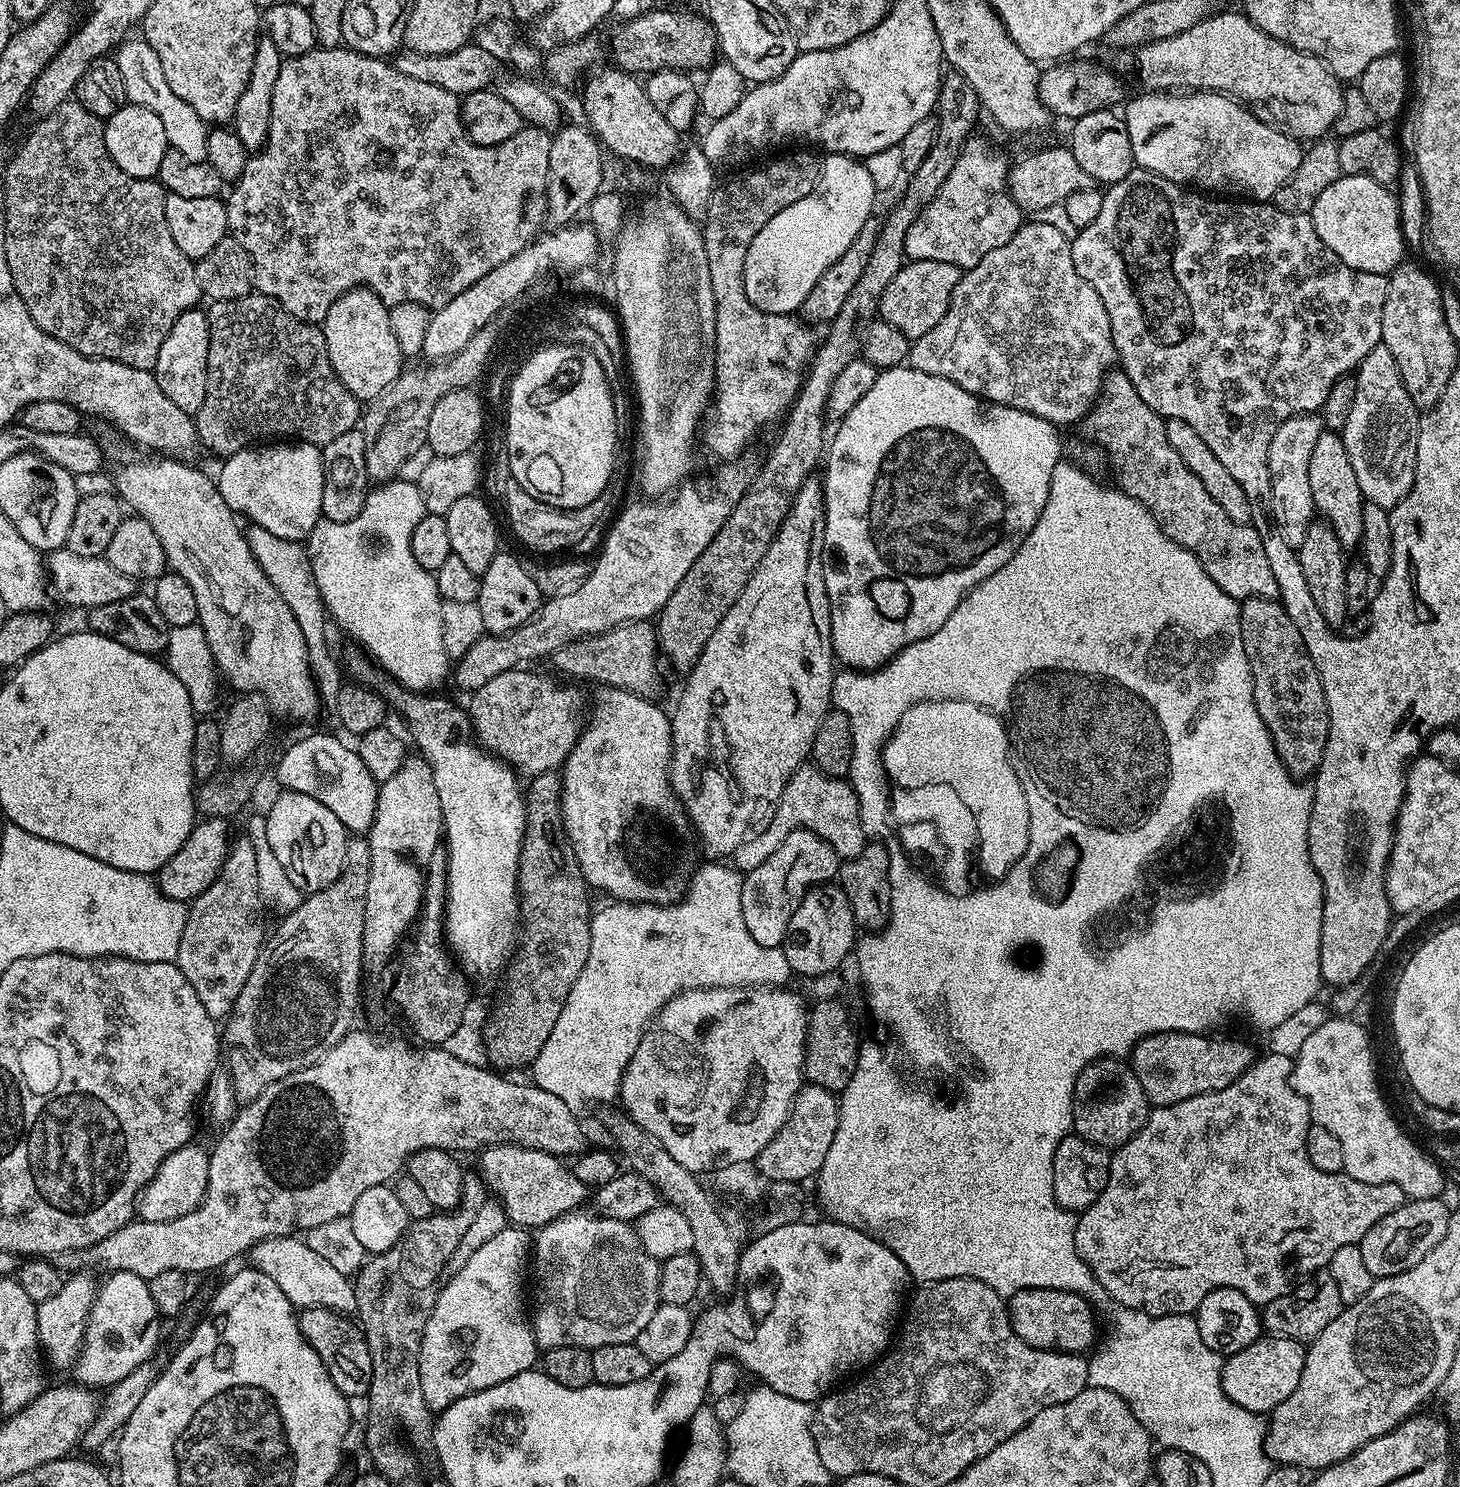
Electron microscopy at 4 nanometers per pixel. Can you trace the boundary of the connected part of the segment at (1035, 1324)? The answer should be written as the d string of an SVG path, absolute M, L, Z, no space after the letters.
M1027 1288L1007 1297L1006 1303L1014 1334L1018 1334L1022 1342L1035 1348L1081 1354L1087 1353L1093 1347L1091 1344L1096 1340L1097 1313L1092 1305L1078 1294L1053 1288Z

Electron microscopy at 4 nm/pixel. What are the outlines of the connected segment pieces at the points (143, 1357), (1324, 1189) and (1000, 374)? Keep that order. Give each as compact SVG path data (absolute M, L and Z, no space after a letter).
M113 1272L105 1284L99 1285L96 1300L86 1322L84 1341L74 1365L75 1379L84 1387L107 1390L130 1370L142 1366L142 1362L153 1359L156 1343L160 1340L160 1311L150 1298L148 1282L138 1274Z
M1271 1051L1265 1055L1261 1060L1259 1057L1247 1072L1222 1090L1188 1097L1176 1105L1153 1107L1138 1134L1134 1134L1134 1138L1130 1138L1121 1148L1111 1153L1106 1186L1099 1198L1085 1212L1079 1213L1074 1242L1076 1253L1083 1258L1094 1278L1098 1278L1098 1282L1119 1307L1142 1310L1152 1316L1186 1316L1195 1313L1206 1294L1219 1288L1238 1290L1246 1294L1246 1298L1250 1298L1250 1302L1257 1306L1269 1304L1283 1292L1289 1291L1288 1271L1295 1266L1296 1256L1300 1259L1300 1268L1304 1274L1315 1273L1328 1265L1334 1250L1342 1250L1342 1246L1347 1244L1359 1244L1366 1230L1370 1230L1370 1226L1374 1226L1379 1220L1386 1218L1386 1214L1398 1210L1406 1203L1403 1190L1390 1182L1358 1182L1345 1176L1343 1172L1318 1170L1318 1166L1310 1162L1306 1154L1306 1134L1309 1124L1312 1123L1312 1116L1308 1113L1308 1104L1296 1093L1296 1087L1292 1085L1294 1060Z
M1024 222L1006 246L990 250L978 266L961 275L942 322L911 341L907 363L922 374L946 378L989 404L1010 406L1063 426L1083 421L1092 411L1104 378L1117 360L1110 314L1106 314L1098 290L1074 270L1069 237L1058 234L1054 226Z

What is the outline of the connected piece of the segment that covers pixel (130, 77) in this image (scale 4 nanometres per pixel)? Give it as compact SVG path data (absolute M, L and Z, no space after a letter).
M143 38L132 39L125 39L114 52L116 65L122 73L122 86L127 103L154 110L154 114L162 118L162 130L166 130L169 148L178 150L178 154L186 154L186 158L191 160L207 161L206 138L209 125L198 114L198 110L190 106L190 102L182 102L182 98L178 98L174 90L170 90L170 82L166 82L166 74L162 74L162 62L158 54L154 54L148 41Z

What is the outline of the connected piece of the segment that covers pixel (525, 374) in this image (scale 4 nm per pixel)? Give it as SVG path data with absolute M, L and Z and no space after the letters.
M559 342L549 343L547 346L540 346L535 349L523 361L520 369L507 386L506 395L506 413L508 412L508 433L505 434L504 440L508 443L508 468L511 479L516 480L535 500L541 500L543 504L548 504L552 508L574 509L586 506L602 494L602 490L610 487L608 480L612 476L612 467L616 464L616 427L618 421L614 414L614 402L612 401L612 391L608 385L608 379L604 373L602 362L597 358L590 349L581 346L576 342Z

